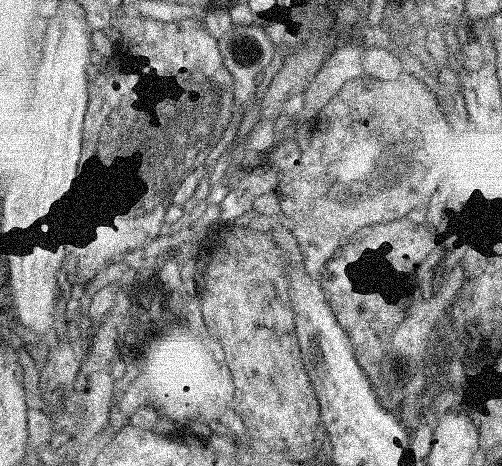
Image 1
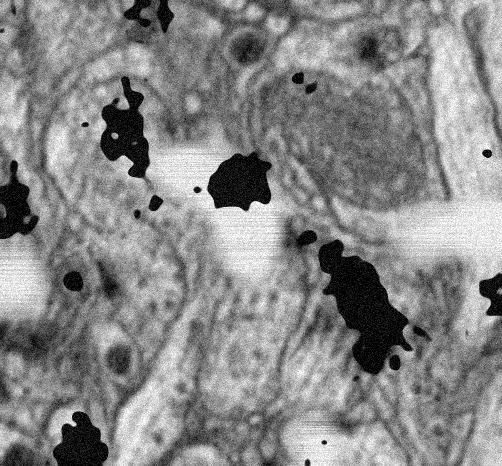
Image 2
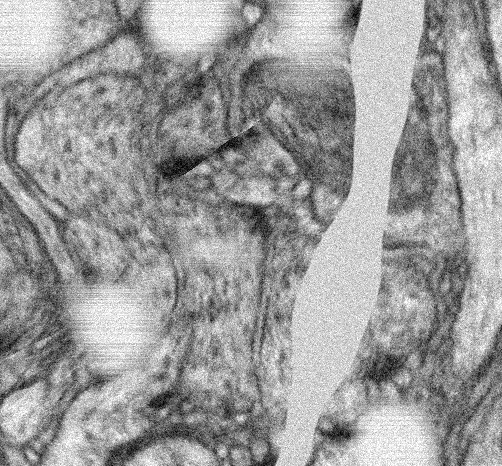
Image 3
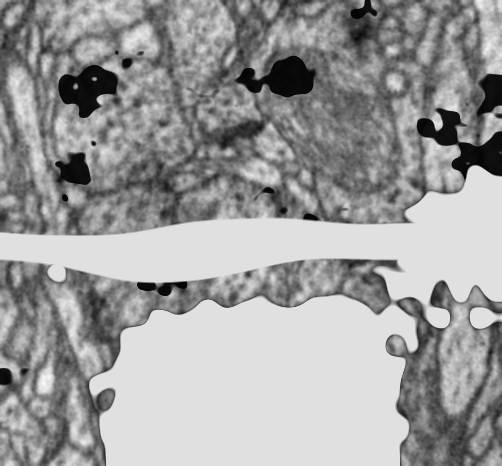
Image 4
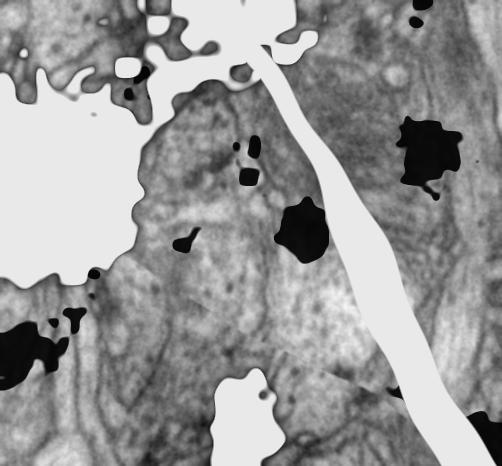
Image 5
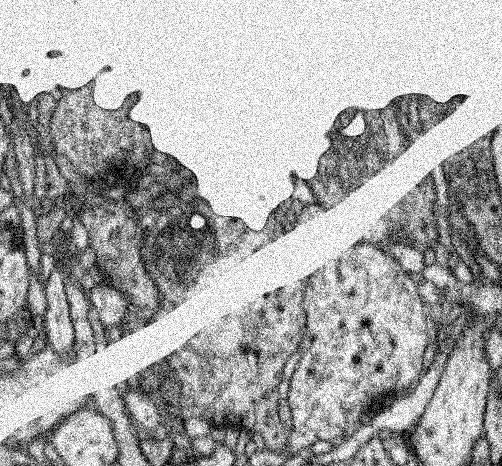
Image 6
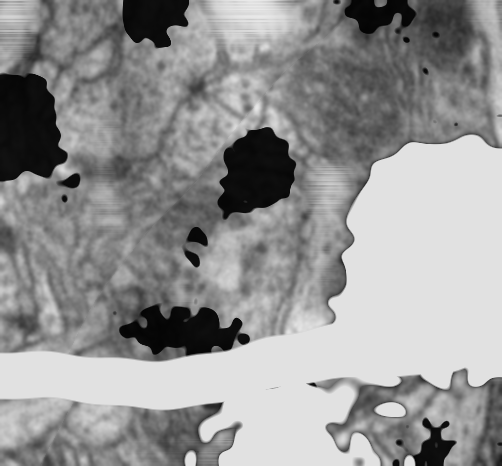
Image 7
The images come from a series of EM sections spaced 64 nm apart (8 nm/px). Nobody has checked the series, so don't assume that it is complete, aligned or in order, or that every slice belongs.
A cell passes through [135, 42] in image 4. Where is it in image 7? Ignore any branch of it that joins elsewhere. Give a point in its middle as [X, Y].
[91, 65]

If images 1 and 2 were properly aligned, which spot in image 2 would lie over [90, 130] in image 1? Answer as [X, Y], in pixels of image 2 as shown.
[421, 111]

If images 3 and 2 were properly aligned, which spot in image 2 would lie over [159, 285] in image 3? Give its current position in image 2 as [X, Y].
[161, 297]

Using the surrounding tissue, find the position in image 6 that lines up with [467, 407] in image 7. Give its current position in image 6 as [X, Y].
[463, 409]

